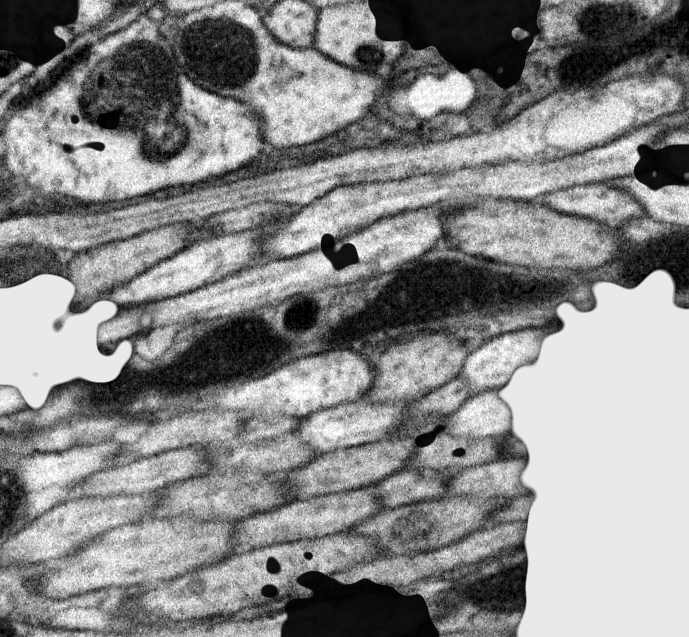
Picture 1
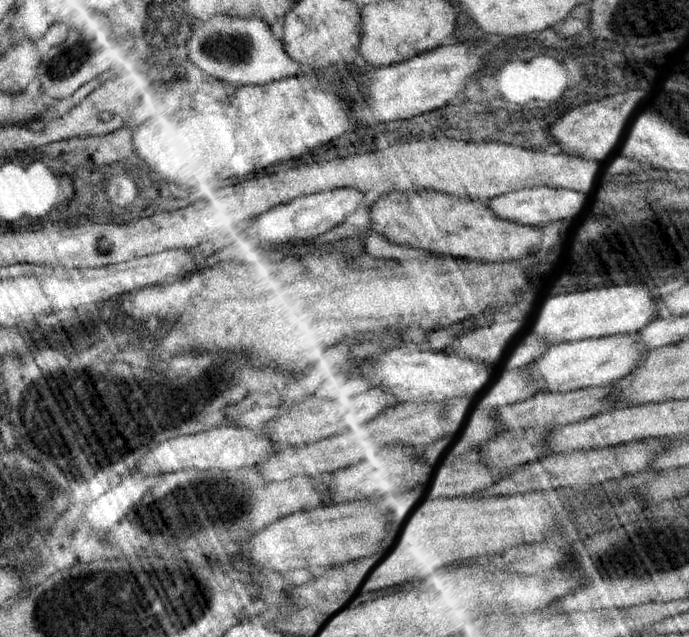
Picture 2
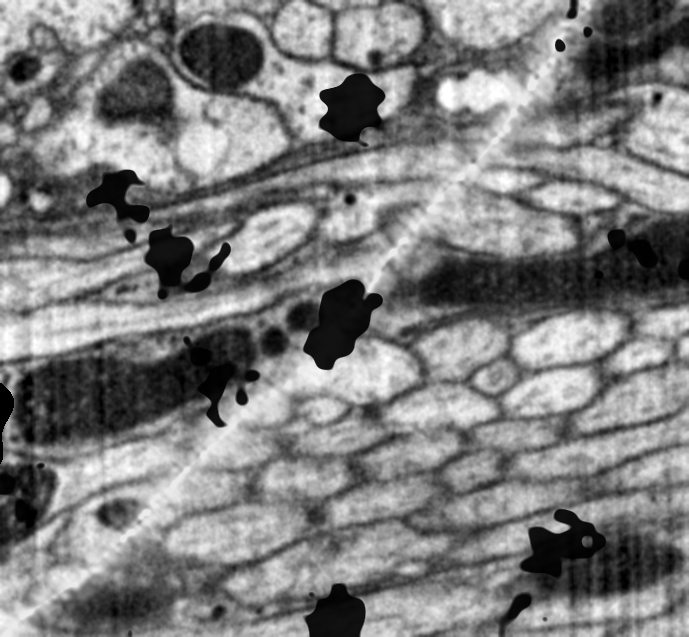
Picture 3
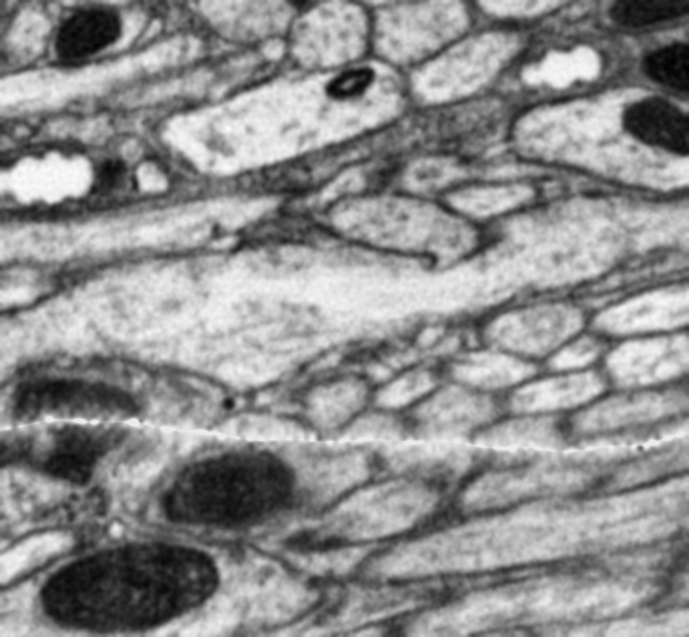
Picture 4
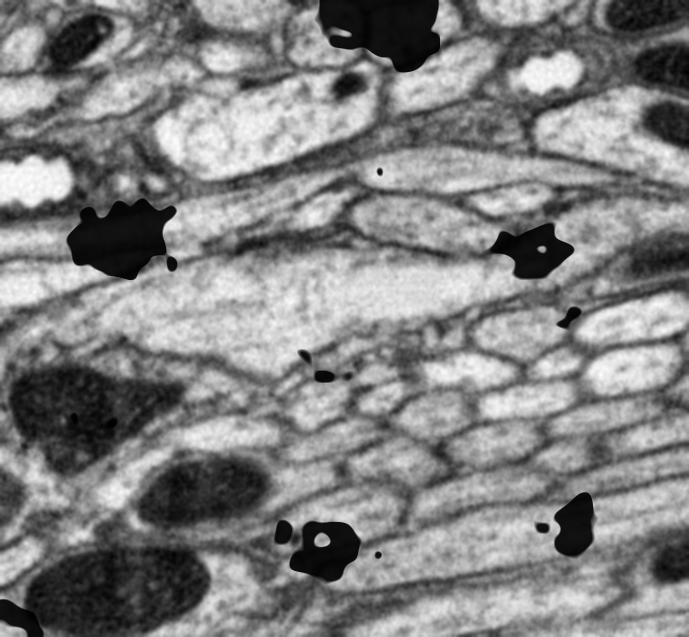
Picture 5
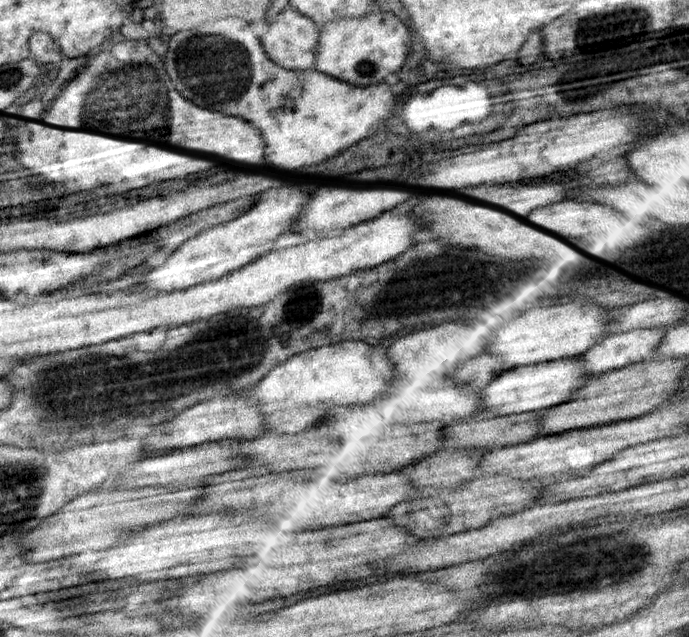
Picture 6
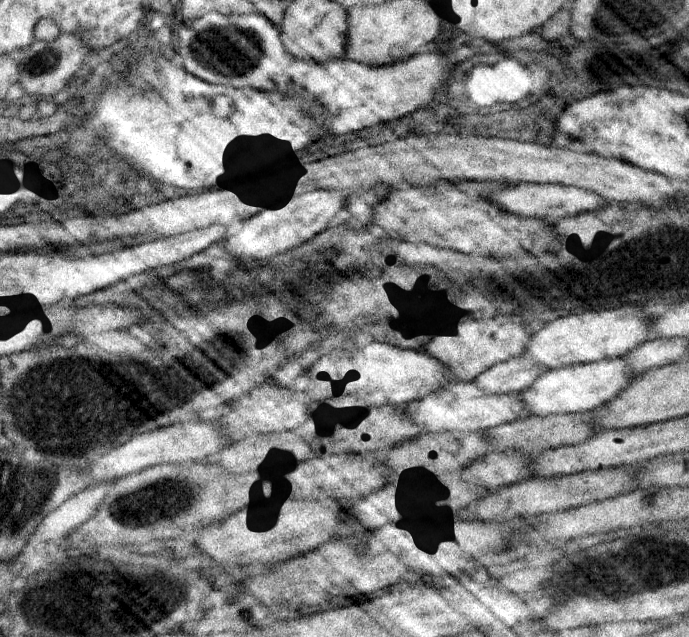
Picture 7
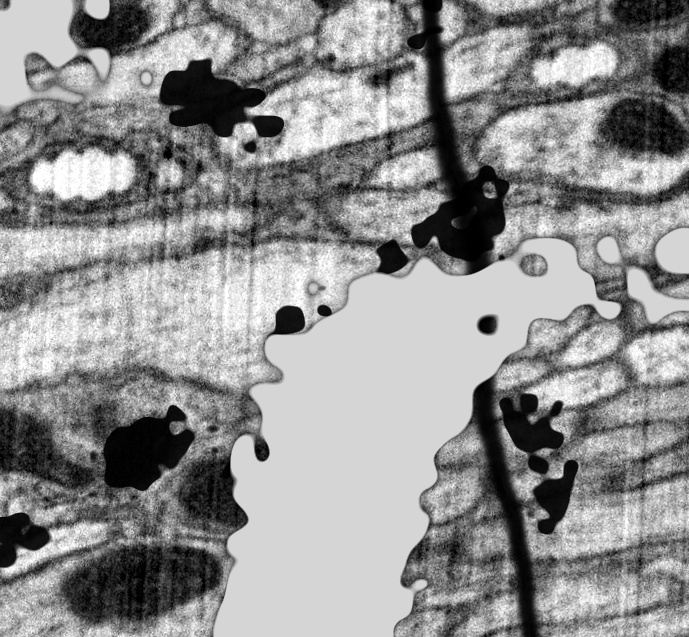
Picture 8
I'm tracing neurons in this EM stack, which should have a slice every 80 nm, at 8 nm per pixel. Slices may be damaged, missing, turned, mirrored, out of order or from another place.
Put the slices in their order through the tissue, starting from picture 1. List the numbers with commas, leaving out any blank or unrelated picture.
1, 6, 3, 7, 2, 5, 4, 8

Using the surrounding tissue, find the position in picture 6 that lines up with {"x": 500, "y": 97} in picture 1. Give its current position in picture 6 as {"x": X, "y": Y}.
{"x": 491, "y": 114}

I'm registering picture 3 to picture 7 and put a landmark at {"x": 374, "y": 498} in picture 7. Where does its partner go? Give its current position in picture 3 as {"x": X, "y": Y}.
{"x": 378, "y": 493}

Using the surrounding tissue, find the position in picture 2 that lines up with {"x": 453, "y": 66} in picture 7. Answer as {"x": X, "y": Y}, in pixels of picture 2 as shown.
{"x": 457, "y": 66}

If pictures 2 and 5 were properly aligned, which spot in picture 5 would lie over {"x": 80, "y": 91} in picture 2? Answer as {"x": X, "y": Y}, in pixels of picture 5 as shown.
{"x": 72, "y": 83}

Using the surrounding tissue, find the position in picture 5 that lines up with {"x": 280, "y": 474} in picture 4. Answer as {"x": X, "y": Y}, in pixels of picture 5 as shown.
{"x": 274, "y": 474}

